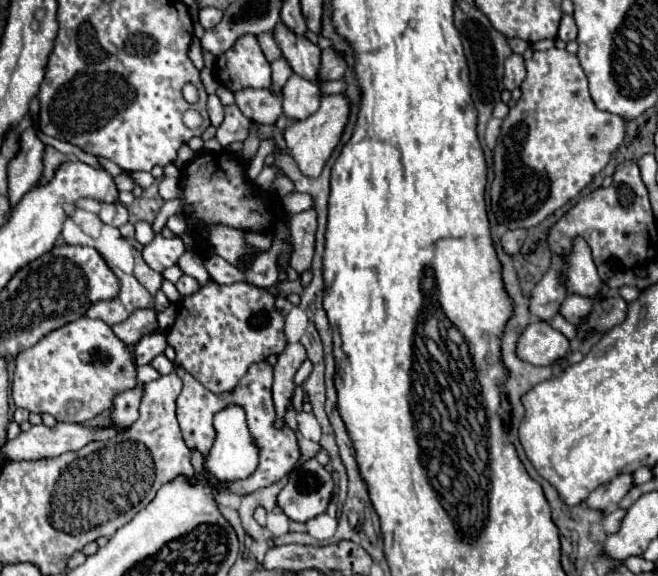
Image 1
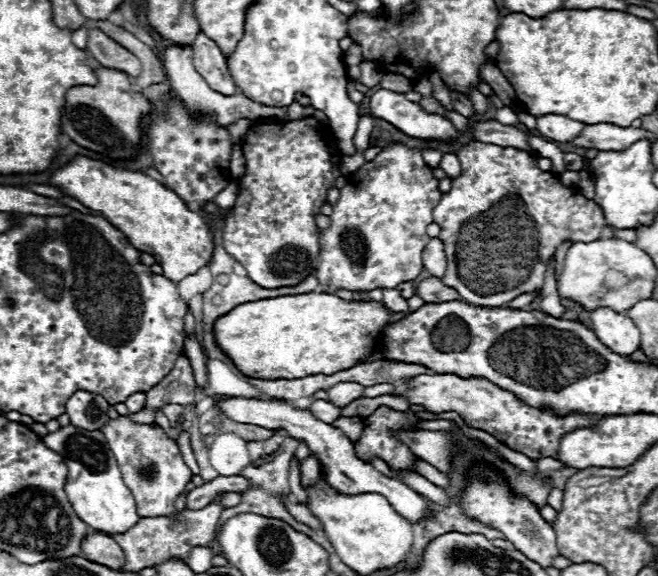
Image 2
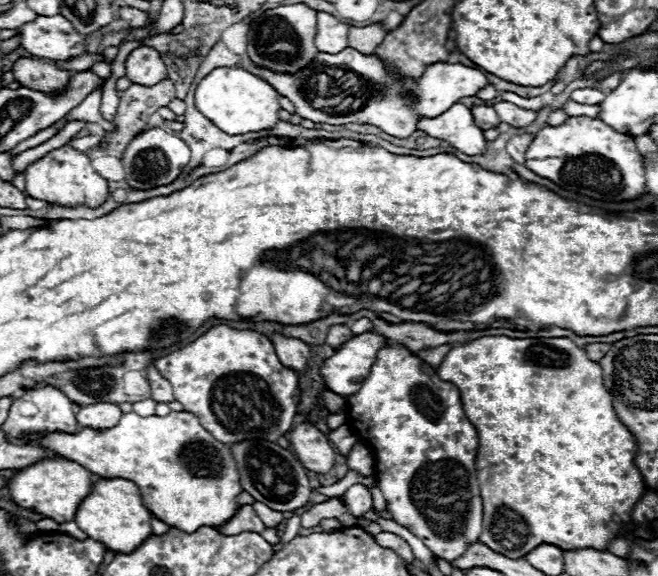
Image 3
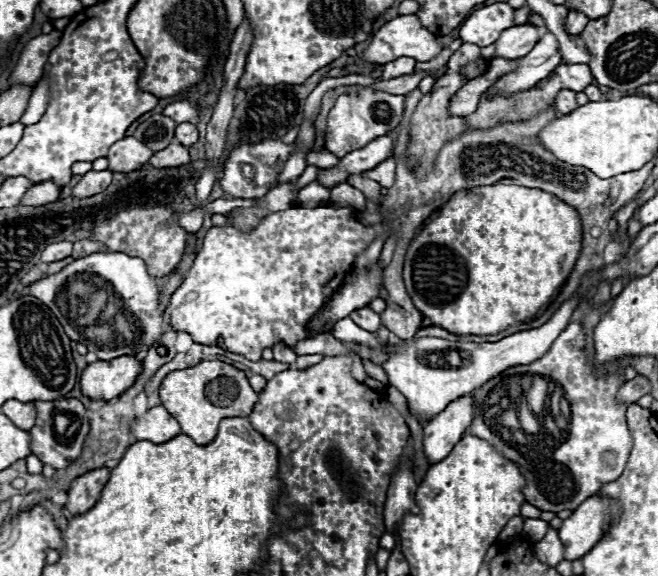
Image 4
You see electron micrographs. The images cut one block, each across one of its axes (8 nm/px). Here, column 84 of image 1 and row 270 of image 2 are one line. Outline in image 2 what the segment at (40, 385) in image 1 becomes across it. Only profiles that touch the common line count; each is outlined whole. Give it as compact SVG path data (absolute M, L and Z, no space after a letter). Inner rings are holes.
M400 142L396 144L388 144L380 150L380 154L368 162L368 164L362 164L354 174L348 176L348 182L344 188L340 188L340 198L338 202L334 204L334 212L330 214L330 226L326 230L320 232L320 256L318 256L318 268L316 268L316 278L320 280L320 286L326 286L322 288L324 292L328 294L334 294L336 290L340 288L346 288L346 290L374 290L374 288L396 288L400 282L410 282L414 280L420 270L422 270L422 250L426 248L428 244L428 234L426 234L426 226L432 224L432 210L436 208L436 204L440 202L440 196L442 192L438 190L438 180L434 178L432 174L432 168L426 166L426 162L422 160L422 152L416 150L416 148L408 148Z

